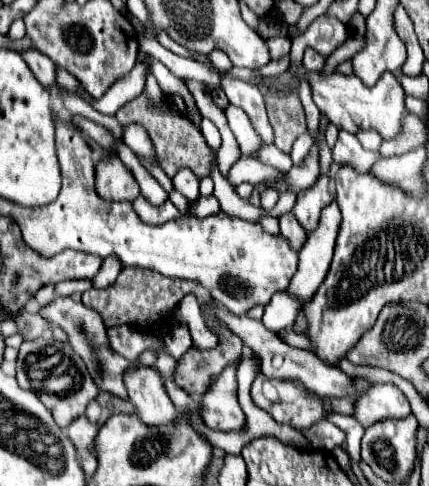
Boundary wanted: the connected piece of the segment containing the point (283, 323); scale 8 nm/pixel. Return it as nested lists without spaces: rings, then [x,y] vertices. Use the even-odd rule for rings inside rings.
[[[280,291],[272,295],[272,301],[264,307],[264,317],[262,323],[270,331],[280,331],[286,327],[292,327],[296,321],[296,313],[300,313],[300,303],[294,301],[288,291]]]

